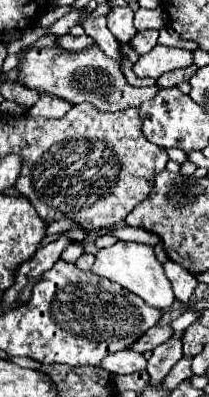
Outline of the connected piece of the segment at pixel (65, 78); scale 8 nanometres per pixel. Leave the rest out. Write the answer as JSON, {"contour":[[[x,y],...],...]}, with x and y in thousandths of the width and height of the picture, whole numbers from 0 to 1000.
{"contour":[[[469,113],[411,118],[321,139],[321,128],[282,121],[134,123],[105,128],[105,154],[86,164],[96,209],[172,224],[182,234],[230,234],[258,244],[297,244],[335,259],[450,259],[478,280],[584,280],[612,270],[670,270],[689,254],[746,244],[756,219],[641,224],[574,179],[574,159],[507,144]]]}

